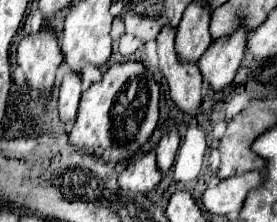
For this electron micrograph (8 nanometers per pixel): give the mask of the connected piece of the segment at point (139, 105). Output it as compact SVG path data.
M127 60L105 70L97 84L91 84L79 102L77 120L69 140L87 154L119 162L129 160L149 140L159 120L159 84L141 60Z

